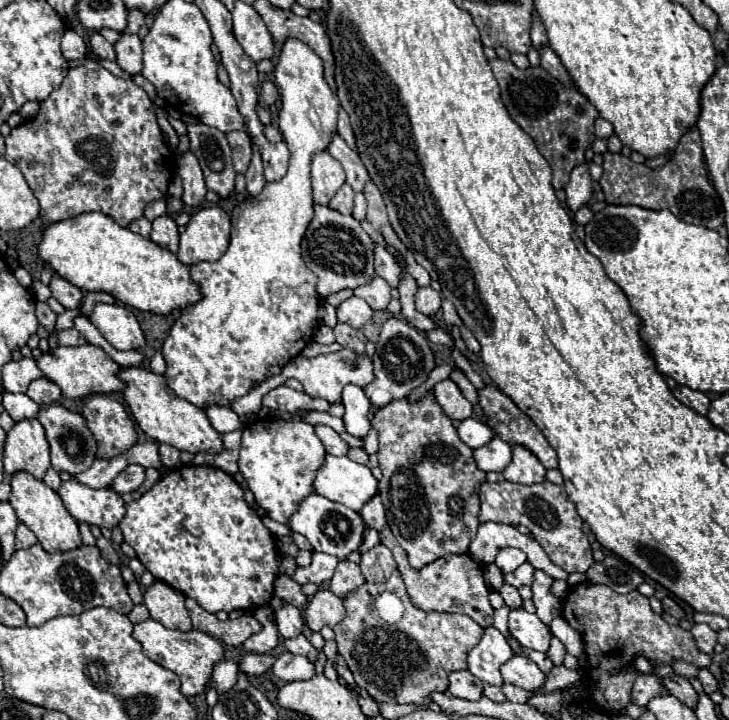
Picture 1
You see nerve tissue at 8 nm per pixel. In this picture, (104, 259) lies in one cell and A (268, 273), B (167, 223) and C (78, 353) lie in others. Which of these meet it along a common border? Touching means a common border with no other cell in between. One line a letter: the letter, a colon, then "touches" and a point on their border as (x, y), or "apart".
A: touches (200, 290)
B: touches (161, 246)
C: apart

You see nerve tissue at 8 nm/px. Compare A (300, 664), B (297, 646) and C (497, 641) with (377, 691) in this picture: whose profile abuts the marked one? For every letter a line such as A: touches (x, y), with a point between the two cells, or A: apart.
A: apart
B: apart
C: touches (472, 648)

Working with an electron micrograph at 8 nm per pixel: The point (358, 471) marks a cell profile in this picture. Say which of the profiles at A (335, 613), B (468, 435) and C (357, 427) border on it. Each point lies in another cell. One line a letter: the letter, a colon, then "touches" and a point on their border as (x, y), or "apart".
A: apart
B: apart
C: apart

